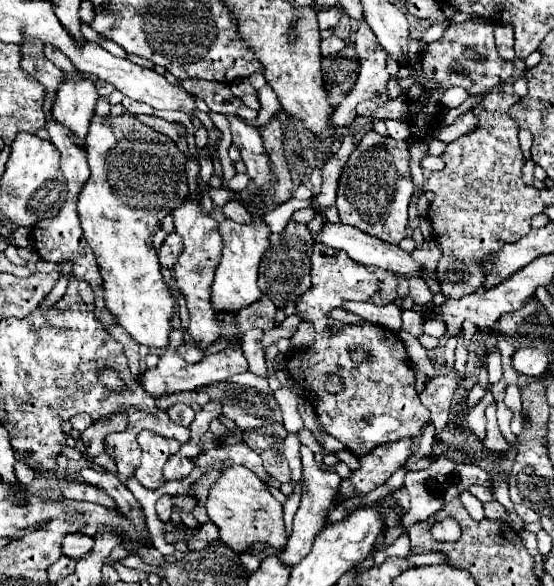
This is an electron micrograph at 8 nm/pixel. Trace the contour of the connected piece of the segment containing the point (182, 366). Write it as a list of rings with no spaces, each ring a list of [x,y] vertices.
[[[187,310],[186,314],[180,313],[180,328],[173,334],[170,334],[170,342],[167,349],[164,350],[159,357],[159,365],[155,369],[149,369],[145,375],[143,375],[143,387],[153,395],[153,397],[163,397],[163,395],[169,395],[169,393],[177,393],[177,391],[195,391],[199,385],[209,385],[209,383],[215,383],[215,381],[225,381],[227,377],[235,375],[235,373],[243,373],[247,371],[247,359],[243,357],[243,351],[241,349],[233,349],[233,347],[227,347],[225,351],[221,353],[215,353],[215,355],[207,355],[201,363],[197,365],[189,365],[189,363],[183,363],[183,359],[177,355],[176,342],[184,342],[181,330],[185,330],[189,323],[190,317]]]

